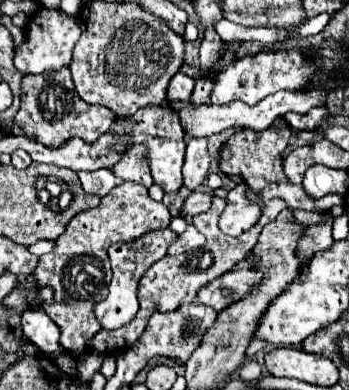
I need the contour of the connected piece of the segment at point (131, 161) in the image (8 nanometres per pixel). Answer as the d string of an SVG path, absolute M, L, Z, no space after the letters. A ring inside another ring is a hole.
M134 146L134 150L130 150L130 154L112 168L112 174L124 182L138 182L150 188L154 182L150 170L146 170L146 162L142 162L142 154L146 154L146 150L142 150L142 146Z

